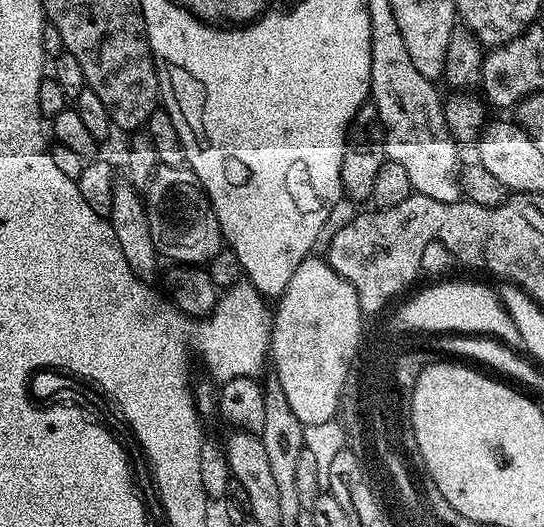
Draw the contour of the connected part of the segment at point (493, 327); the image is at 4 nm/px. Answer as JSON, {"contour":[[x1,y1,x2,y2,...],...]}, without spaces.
{"contour":[[436,282,424,288,428,293,428,304,432,304,432,309,436,309,432,316,427,315,427,321,436,324,436,334,479,334,482,337,495,337,505,346,512,348,513,352,528,352,526,342,522,342,522,334,518,334,510,314,493,289,491,292,484,284,444,283,448,282]]}

